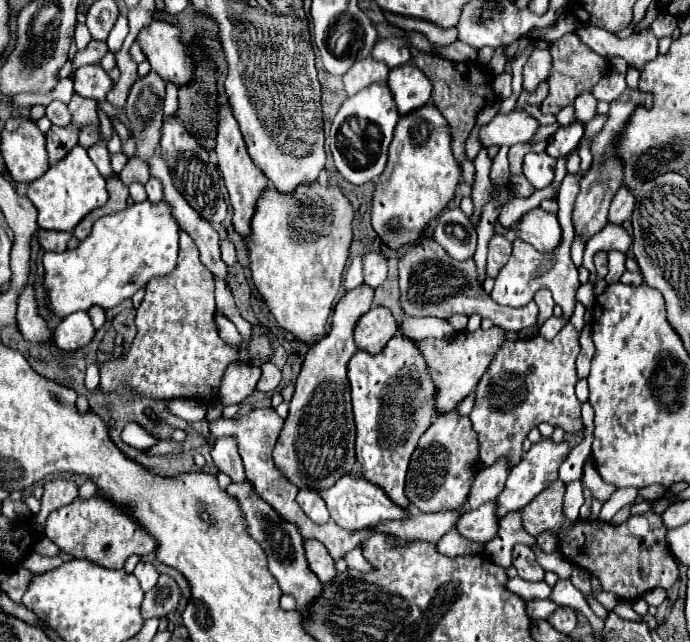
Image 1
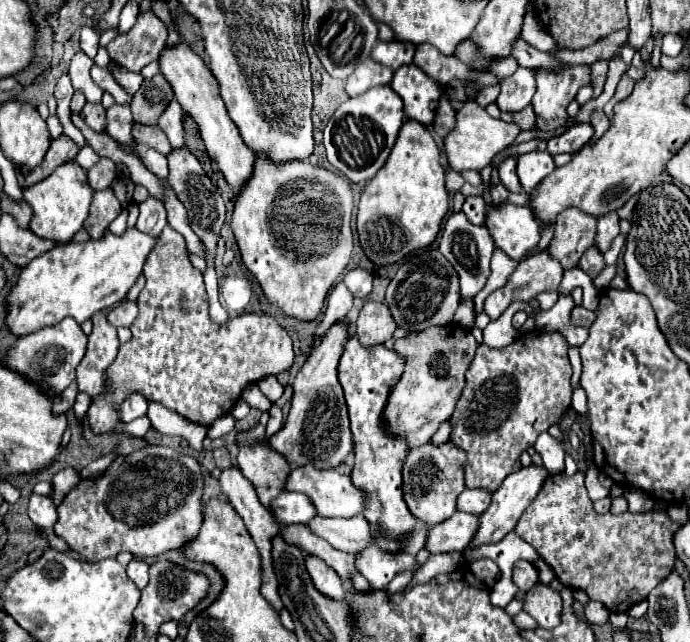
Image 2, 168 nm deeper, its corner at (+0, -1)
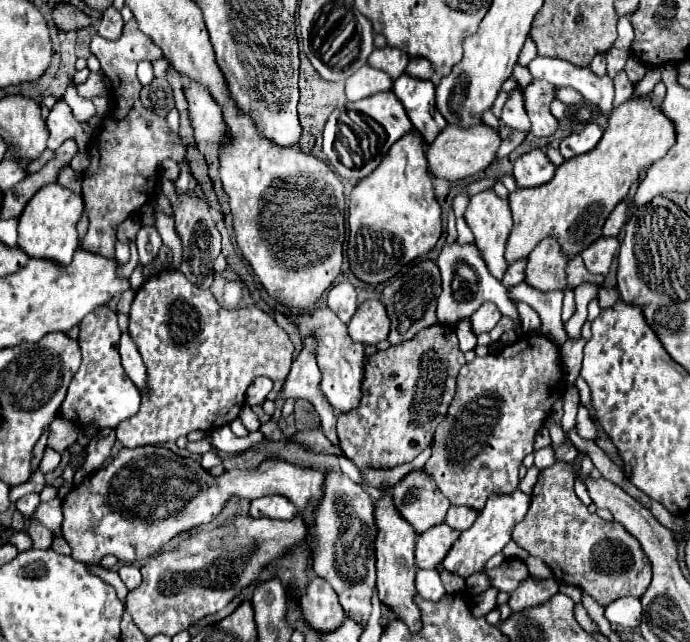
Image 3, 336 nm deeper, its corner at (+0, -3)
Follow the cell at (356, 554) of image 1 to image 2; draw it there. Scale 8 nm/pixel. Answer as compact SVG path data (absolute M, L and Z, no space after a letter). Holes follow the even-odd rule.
M379 547L365 549L357 557L357 571L377 589L387 589L391 579L405 569L411 569L415 563L415 557L403 553L403 551L383 551Z

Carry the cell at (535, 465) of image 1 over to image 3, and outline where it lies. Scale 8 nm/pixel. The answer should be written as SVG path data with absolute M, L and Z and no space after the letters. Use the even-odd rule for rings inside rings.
M515 489L509 495L491 495L491 499L487 499L485 509L477 515L475 523L471 525L471 529L463 531L459 535L459 539L453 543L451 551L447 553L447 557L439 563L441 569L447 569L449 573L455 573L463 579L467 579L473 573L479 573L485 569L485 563L499 551L503 551L503 547L511 541L511 531L513 527L525 517L527 509L529 509L529 501L531 497L521 493L519 489Z

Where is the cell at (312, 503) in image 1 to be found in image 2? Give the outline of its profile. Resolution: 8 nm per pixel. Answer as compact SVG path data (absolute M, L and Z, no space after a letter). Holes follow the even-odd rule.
M291 491L281 493L273 501L273 513L285 525L305 523L305 521L311 521L311 517L317 517L315 505L311 505L307 497L303 497L303 493L291 493Z

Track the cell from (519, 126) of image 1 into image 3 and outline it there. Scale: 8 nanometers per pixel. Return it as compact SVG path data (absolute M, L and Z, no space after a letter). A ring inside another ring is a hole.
M477 125L471 129L461 129L461 127L445 127L439 137L429 143L427 147L427 163L429 163L429 173L439 179L447 181L461 181L467 179L479 171L485 171L491 161L495 159L495 153L499 149L499 135L495 129L487 125Z

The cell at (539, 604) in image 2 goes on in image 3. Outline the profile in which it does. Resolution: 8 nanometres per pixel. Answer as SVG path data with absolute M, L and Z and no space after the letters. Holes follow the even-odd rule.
M527 577L509 597L509 607L513 611L521 611L525 607L535 607L545 603L551 595L555 595L559 589L559 583L555 577L549 579L537 579Z

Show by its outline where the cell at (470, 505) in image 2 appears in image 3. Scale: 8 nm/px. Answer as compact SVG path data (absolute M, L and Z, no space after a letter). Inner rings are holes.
M451 507L447 511L445 523L455 531L465 531L465 529L469 529L473 525L475 519L477 519L477 511L471 511L467 507Z

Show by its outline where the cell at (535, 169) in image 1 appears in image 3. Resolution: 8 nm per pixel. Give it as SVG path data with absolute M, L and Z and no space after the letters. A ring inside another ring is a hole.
M539 149L521 155L513 167L513 177L517 181L517 187L545 185L547 181L553 179L553 175L555 175L555 165Z

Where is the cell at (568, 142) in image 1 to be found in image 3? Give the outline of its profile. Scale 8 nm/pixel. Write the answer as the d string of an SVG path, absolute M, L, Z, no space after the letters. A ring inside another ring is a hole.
M587 123L583 131L571 133L569 137L565 137L559 145L559 151L565 159L571 159L571 157L577 157L577 155L583 155L583 153L591 151L601 141L601 137L603 137L601 125Z

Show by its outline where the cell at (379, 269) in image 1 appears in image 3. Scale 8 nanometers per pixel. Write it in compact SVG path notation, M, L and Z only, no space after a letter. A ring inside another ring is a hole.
M337 283L331 291L329 291L329 299L327 299L329 309L343 321L349 323L355 309L357 309L357 293L353 289L353 285L349 283Z

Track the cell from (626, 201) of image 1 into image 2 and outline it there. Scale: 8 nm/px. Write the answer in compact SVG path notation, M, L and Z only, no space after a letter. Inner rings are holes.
M607 213L603 217L599 217L597 223L597 239L595 245L599 247L601 253L605 253L611 245L611 241L619 235L619 215L617 213Z

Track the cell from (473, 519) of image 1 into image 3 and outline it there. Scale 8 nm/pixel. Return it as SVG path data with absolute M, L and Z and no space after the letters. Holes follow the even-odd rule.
M441 523L439 527L433 527L431 531L425 531L417 537L415 545L415 565L419 569L435 569L439 561L447 555L455 539L459 537L459 531L451 529L449 525Z

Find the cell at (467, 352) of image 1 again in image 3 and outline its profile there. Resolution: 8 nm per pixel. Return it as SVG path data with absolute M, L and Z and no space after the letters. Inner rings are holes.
M449 325L427 327L407 343L399 343L389 347L387 351L377 351L375 355L369 355L363 377L363 399L359 407L355 407L355 411L343 411L337 419L341 451L359 469L393 469L397 465L413 461L425 447L431 445L435 427L447 415L447 407L451 405L455 395L455 379L463 365L465 355L459 349L455 329Z

